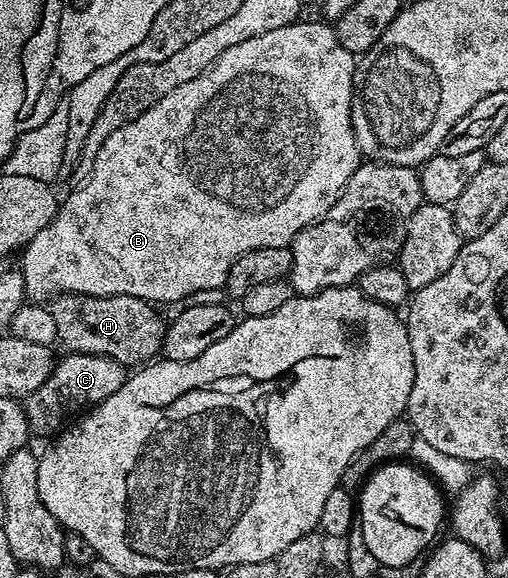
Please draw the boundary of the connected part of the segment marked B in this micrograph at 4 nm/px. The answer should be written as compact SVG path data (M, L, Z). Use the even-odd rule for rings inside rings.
M297 19L291 25L266 31L230 47L197 78L190 79L188 83L162 96L150 108L142 111L138 119L126 123L126 127L118 127L118 131L114 131L114 135L110 135L110 139L98 147L94 171L90 171L88 178L71 190L73 193L65 201L63 198L59 202L52 223L42 227L42 231L38 231L38 235L34 235L34 239L30 239L30 243L22 250L24 291L29 302L44 303L60 294L82 297L130 295L149 303L184 303L196 293L205 293L211 289L223 290L228 284L230 267L244 253L258 251L262 247L289 247L304 228L327 215L362 163L362 154L354 139L352 126L352 91L358 61L353 53L342 47L342 43L338 43L335 28L331 24L323 20L304 20Z

